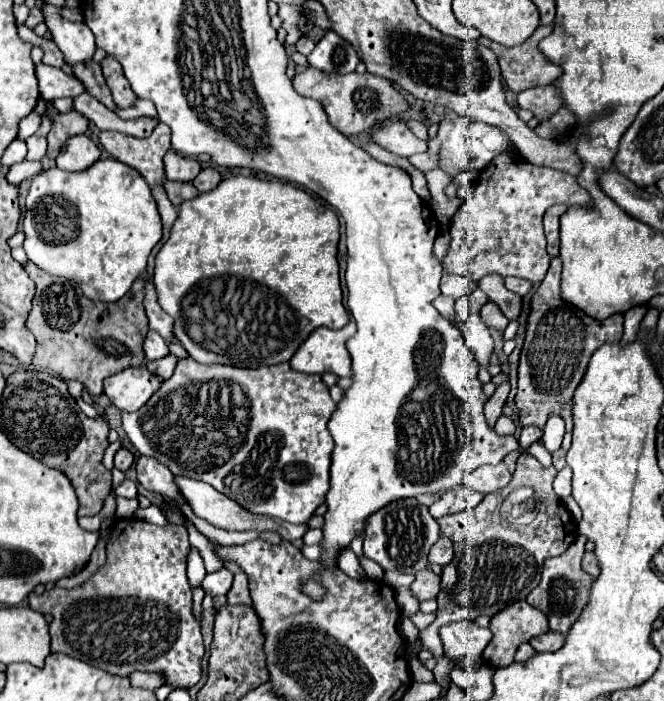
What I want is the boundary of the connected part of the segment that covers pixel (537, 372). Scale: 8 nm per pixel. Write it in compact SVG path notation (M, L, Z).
M553 258L547 276L531 296L531 312L527 316L525 344L519 360L519 388L515 396L515 404L519 408L519 422L533 424L539 428L545 426L547 416L551 412L561 414L565 424L573 428L573 392L581 382L581 376L585 376L589 356L593 356L593 352L601 344L609 344L609 340L621 340L623 336L623 314L615 314L603 322L585 316L585 312L561 300L559 280L561 260Z

